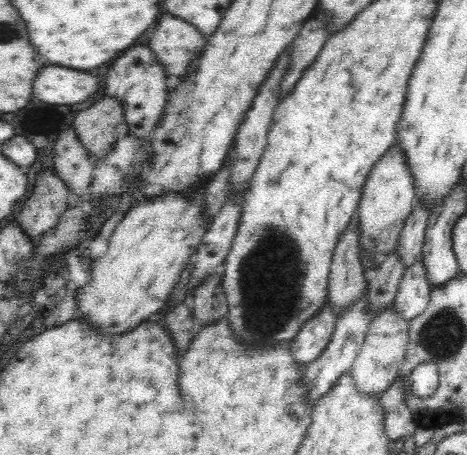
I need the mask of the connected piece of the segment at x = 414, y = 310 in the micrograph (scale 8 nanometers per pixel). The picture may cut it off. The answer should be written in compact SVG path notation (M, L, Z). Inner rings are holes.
M422 256L407 266L399 290L395 297L394 309L402 317L410 320L420 316L426 309L431 298L432 284L428 281L428 269Z

